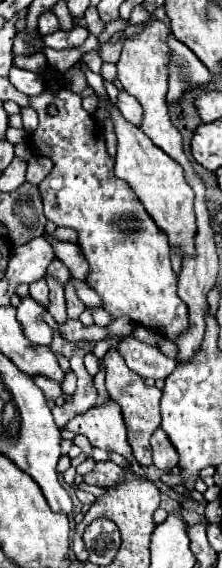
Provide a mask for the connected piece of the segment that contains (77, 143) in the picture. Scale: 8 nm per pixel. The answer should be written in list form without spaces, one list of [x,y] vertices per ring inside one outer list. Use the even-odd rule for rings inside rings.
[[[61,87],[57,95],[45,89],[41,95],[31,97],[31,107],[39,113],[39,127],[31,133],[29,147],[35,155],[51,157],[55,163],[51,173],[39,183],[39,191],[43,195],[43,205],[45,205],[43,211],[45,217],[53,221],[57,227],[69,227],[77,231],[79,245],[89,263],[89,273],[85,277],[85,283],[93,291],[97,291],[97,295],[103,299],[103,309],[113,319],[129,317],[131,321],[145,325],[175,343],[177,337],[187,331],[189,315],[185,303],[177,297],[177,275],[171,269],[169,241],[165,231],[161,231],[153,223],[153,217],[145,211],[145,207],[141,207],[141,201],[137,199],[129,183],[115,177],[113,173],[115,161],[107,155],[105,135],[101,129],[97,129],[91,113],[87,113],[81,107],[79,95],[71,93],[67,87]],[[49,103],[57,107],[55,117],[47,113]]]

